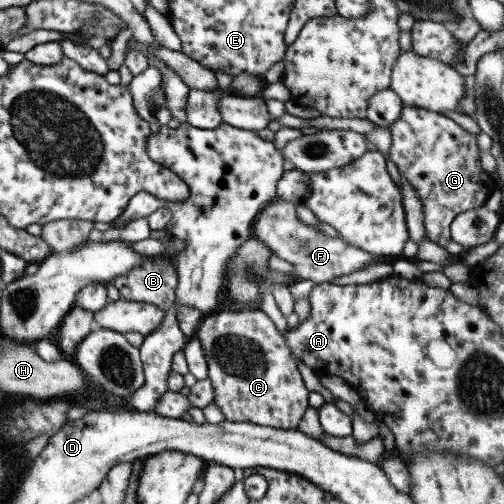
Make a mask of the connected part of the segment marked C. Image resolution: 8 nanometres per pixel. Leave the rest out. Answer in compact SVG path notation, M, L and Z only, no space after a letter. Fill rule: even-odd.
M222 309L207 314L196 336L208 361L208 377L214 389L213 402L227 421L282 430L297 428L309 407L309 391L291 348L262 309Z

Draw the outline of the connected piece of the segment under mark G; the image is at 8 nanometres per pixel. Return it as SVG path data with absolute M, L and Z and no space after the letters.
M404 106L400 118L389 128L392 144L387 157L412 185L422 202L427 238L445 247L451 240L451 222L458 214L483 206L497 183L481 163L477 136L468 134L442 113Z

